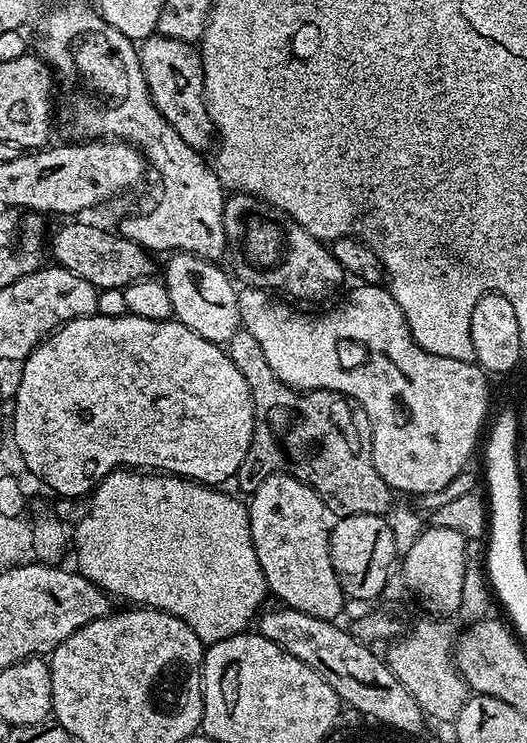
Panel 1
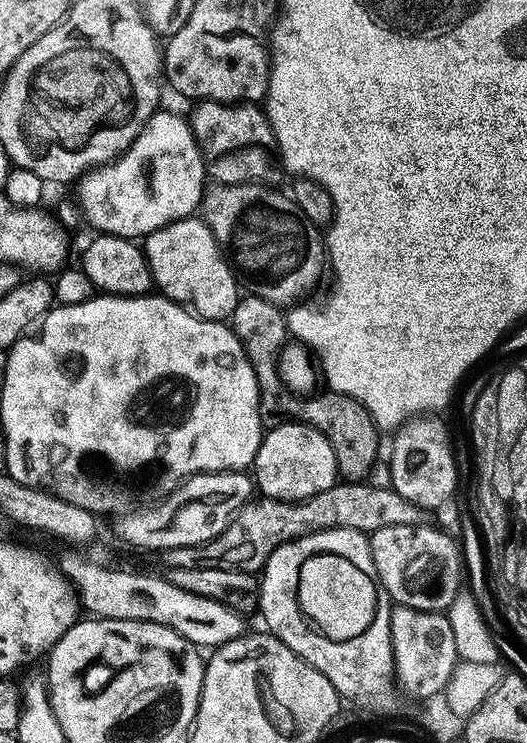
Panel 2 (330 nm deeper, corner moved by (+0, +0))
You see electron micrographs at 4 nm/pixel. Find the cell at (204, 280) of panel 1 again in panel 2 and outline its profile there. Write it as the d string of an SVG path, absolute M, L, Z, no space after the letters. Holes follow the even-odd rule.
M203 219L175 220L173 224L150 233L142 247L159 295L167 296L204 320L224 322L231 317L238 299L238 280Z

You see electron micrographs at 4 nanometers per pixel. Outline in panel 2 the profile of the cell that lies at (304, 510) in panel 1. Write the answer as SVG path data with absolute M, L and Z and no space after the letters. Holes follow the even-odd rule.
M281 422L263 433L254 461L254 484L261 497L305 501L338 483L336 451L323 432L311 424Z

